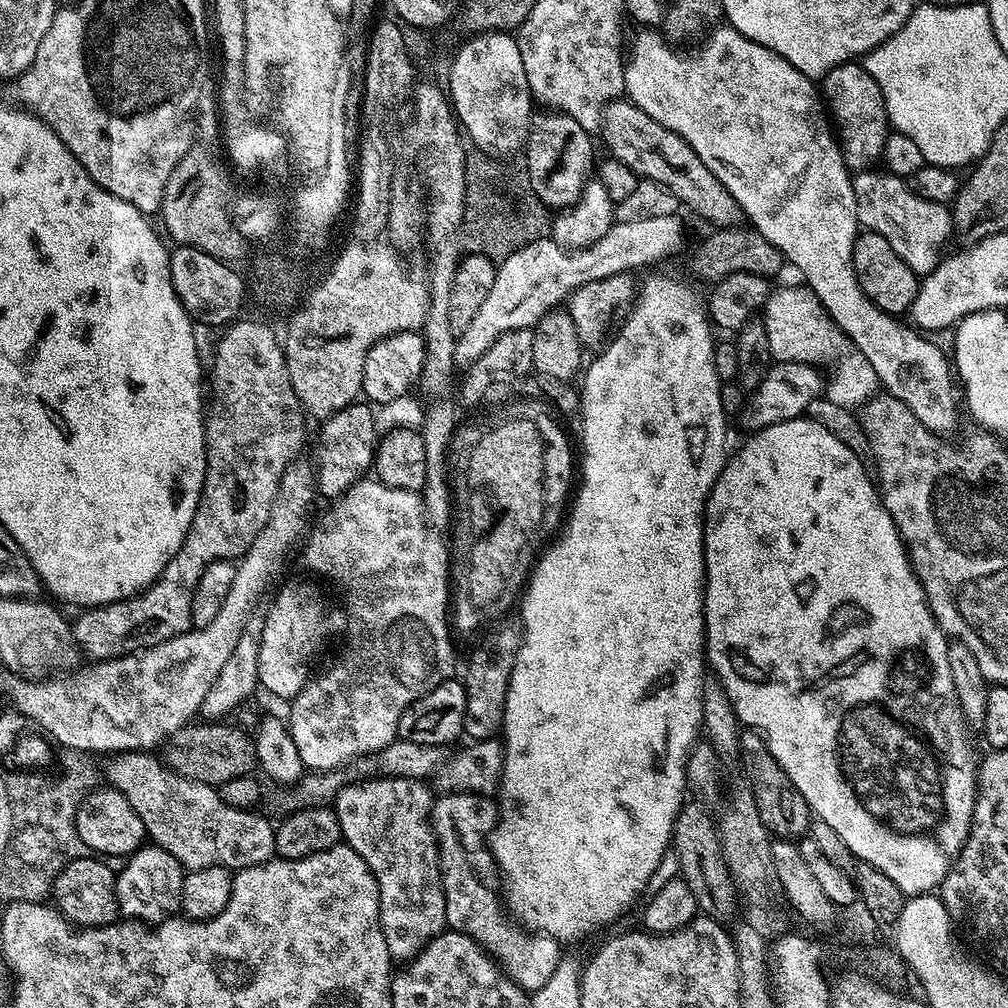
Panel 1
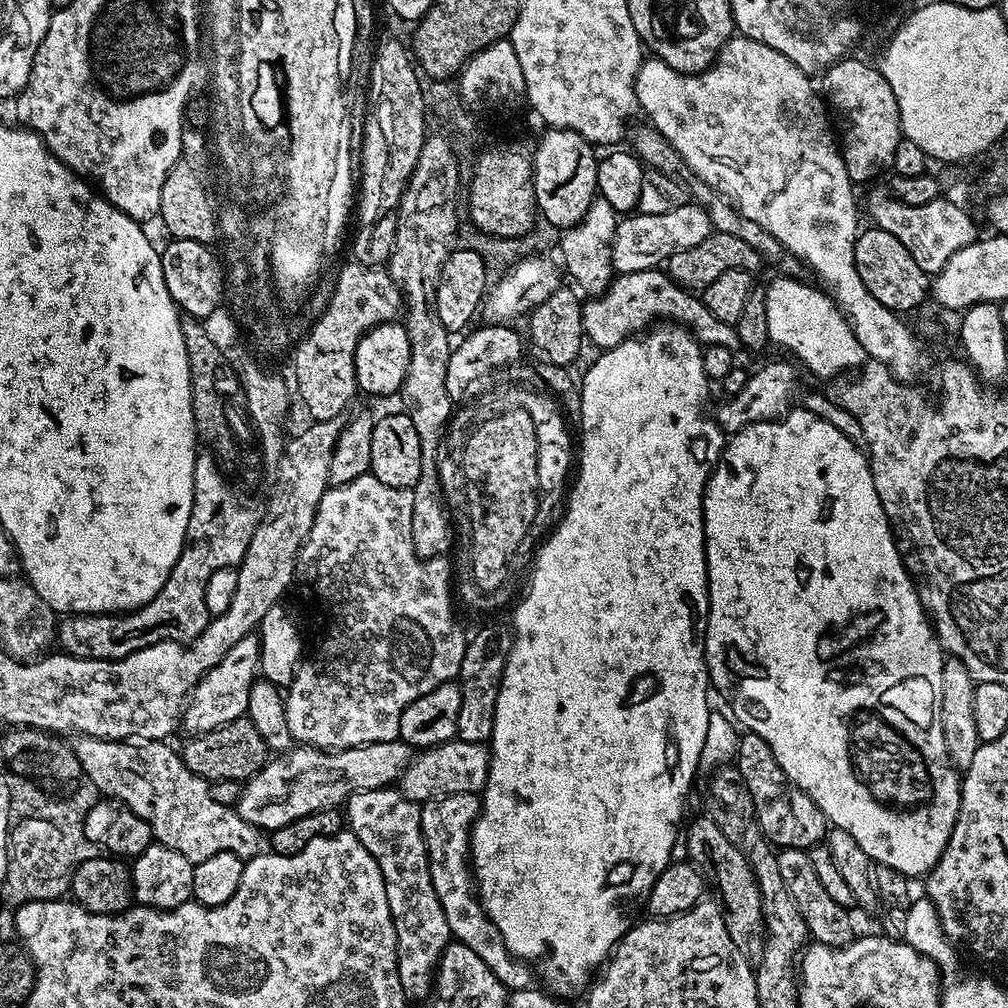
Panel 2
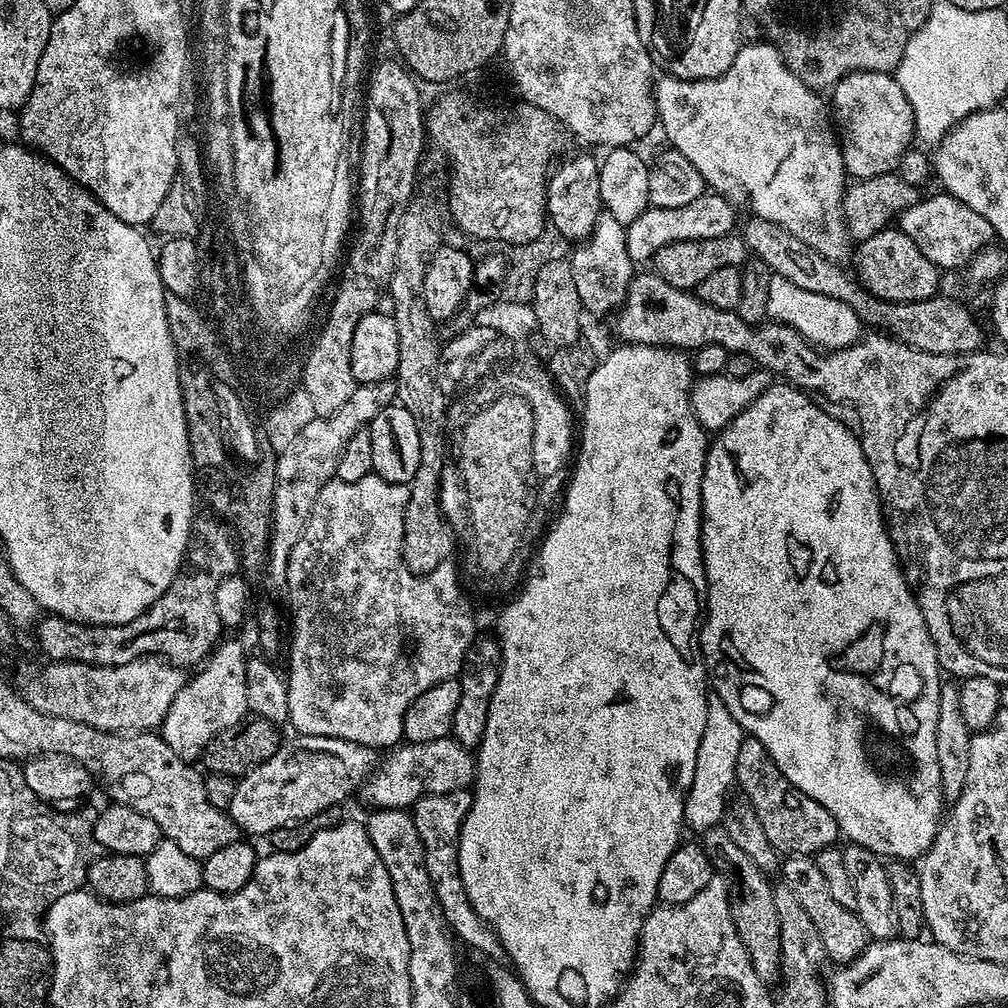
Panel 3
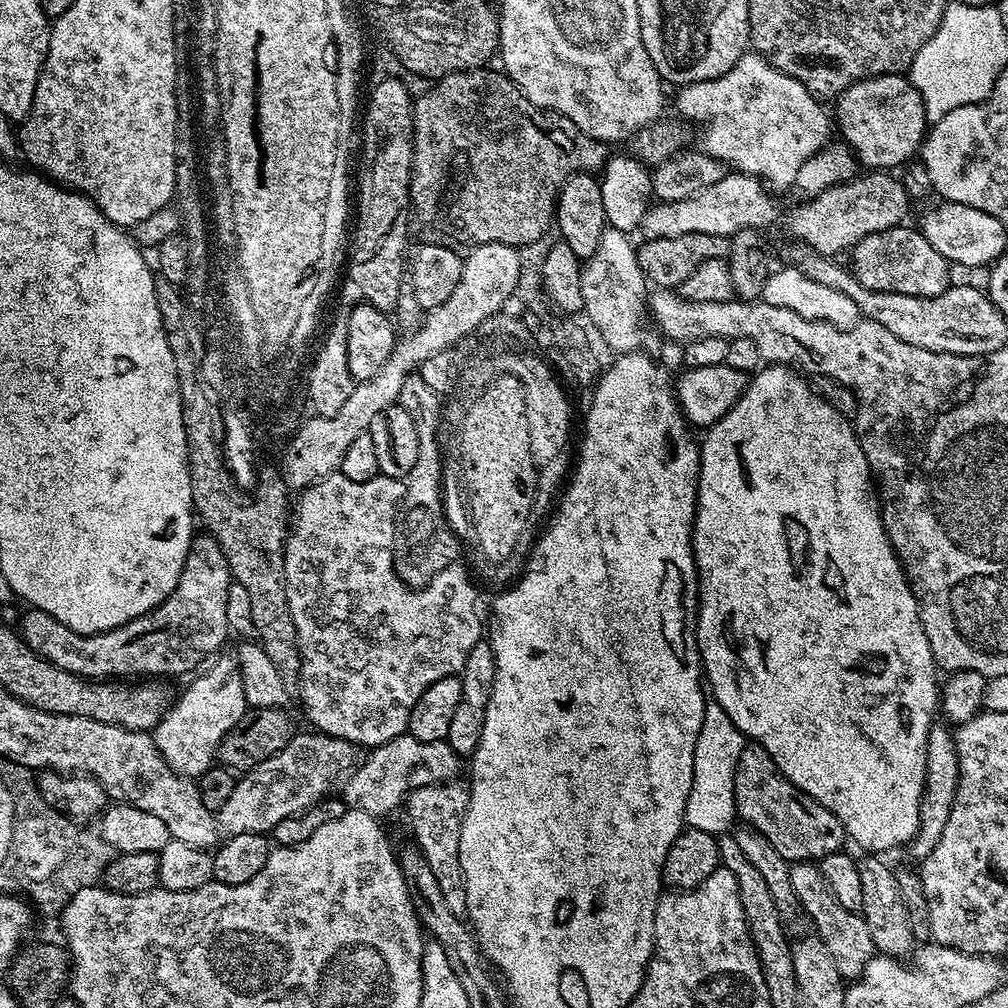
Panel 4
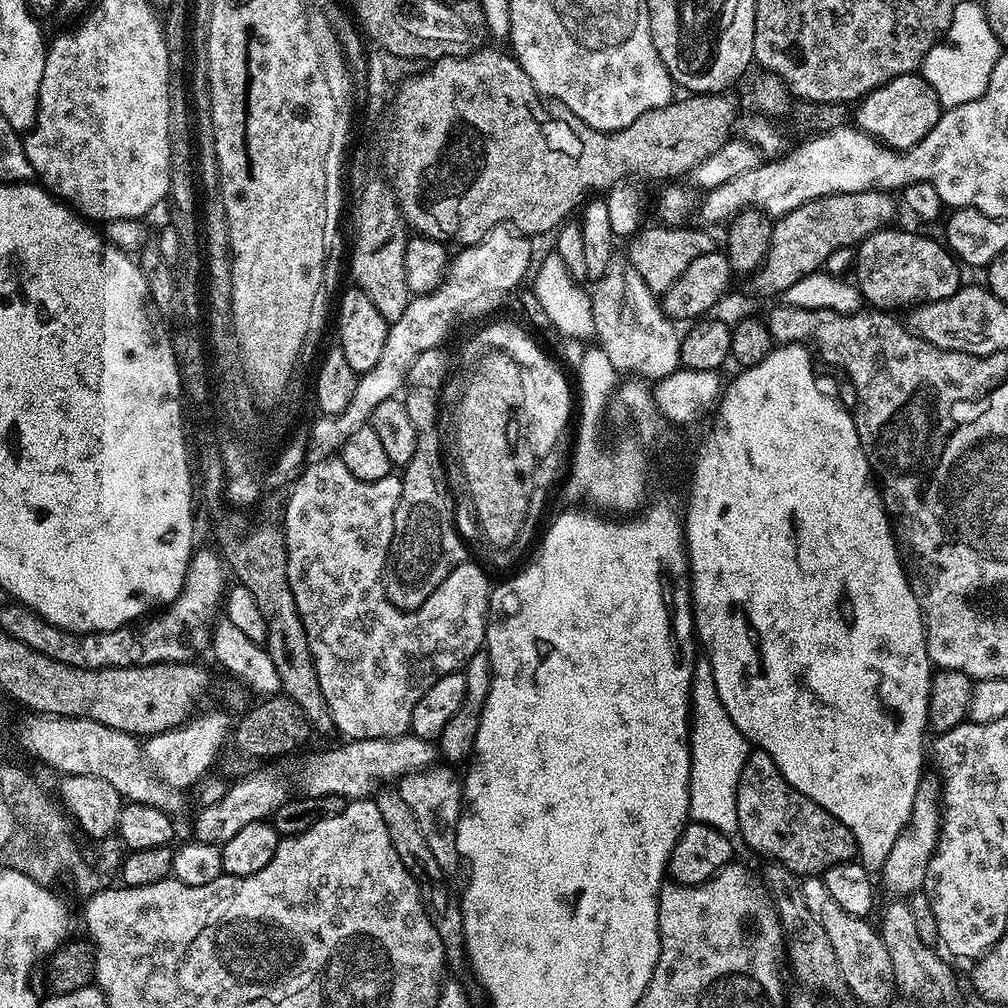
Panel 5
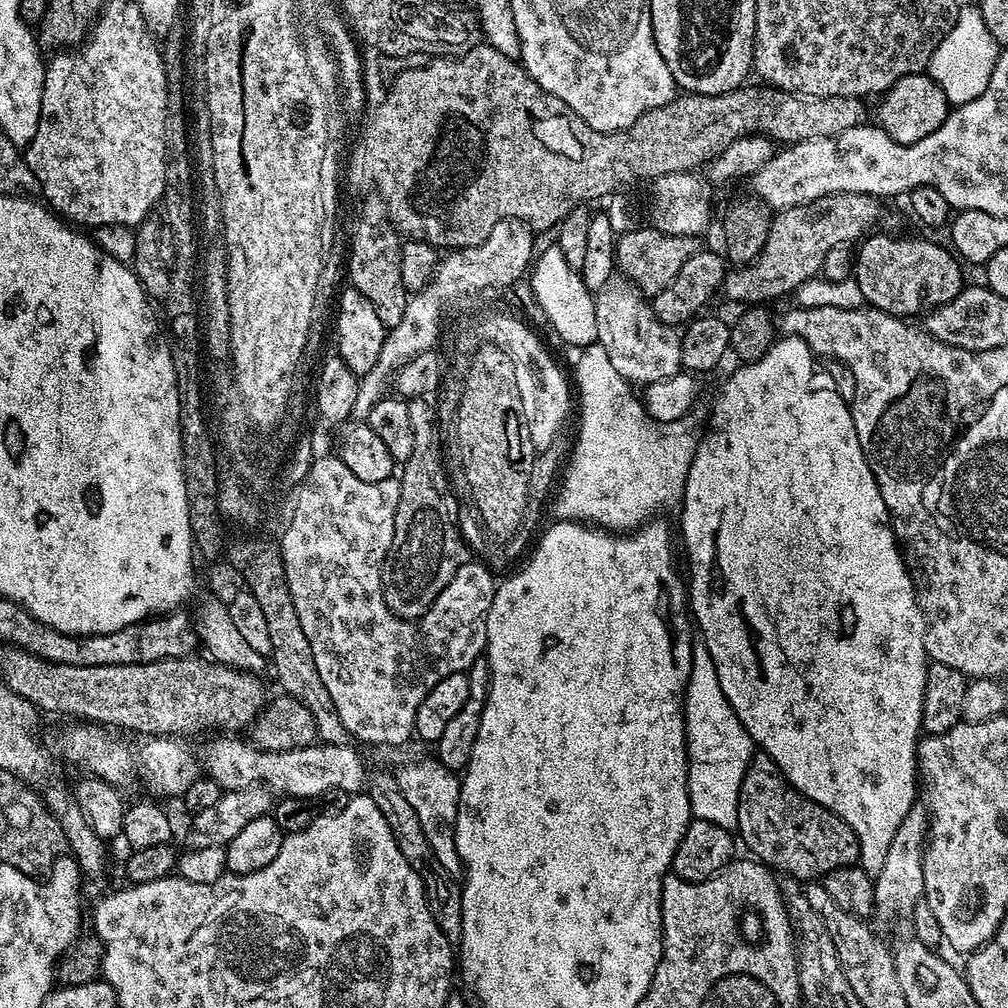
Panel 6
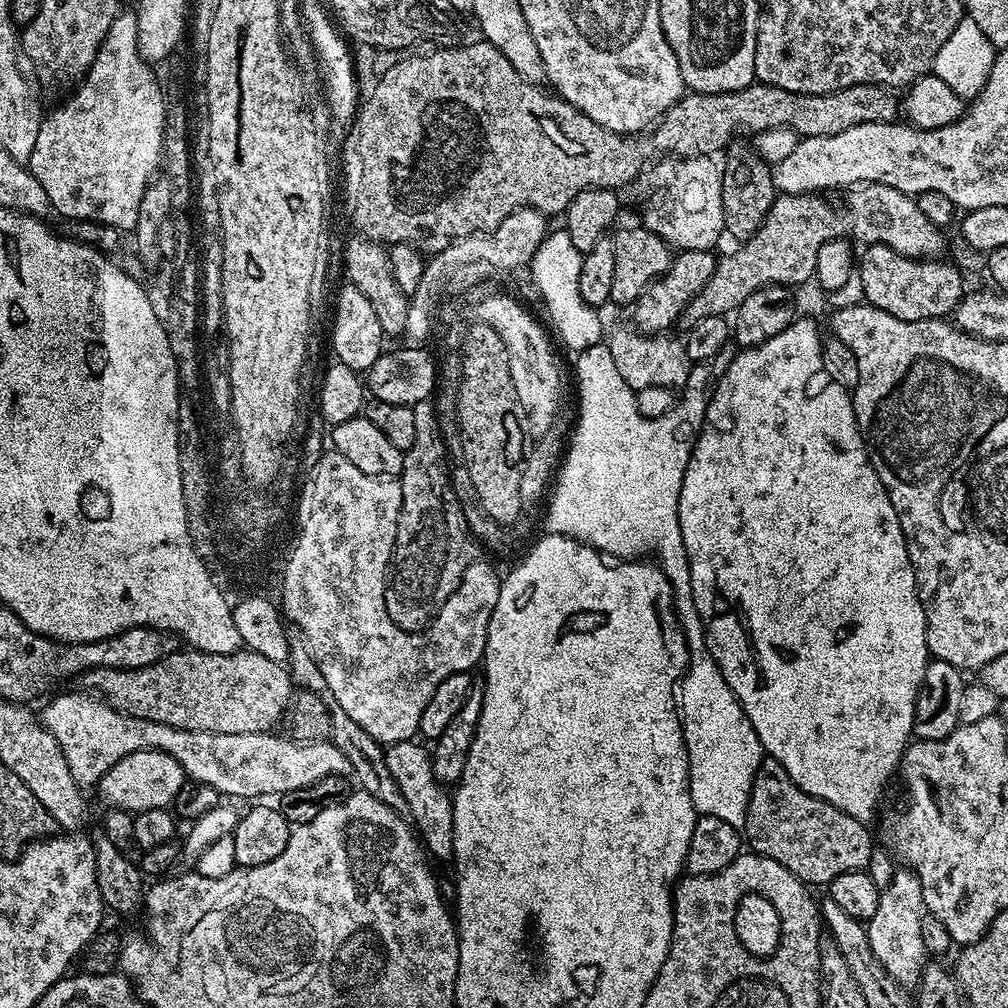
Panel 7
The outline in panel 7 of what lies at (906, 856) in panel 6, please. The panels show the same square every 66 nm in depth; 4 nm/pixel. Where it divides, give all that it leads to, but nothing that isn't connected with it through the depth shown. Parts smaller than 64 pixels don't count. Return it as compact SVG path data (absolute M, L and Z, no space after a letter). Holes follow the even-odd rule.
M897 869L890 883L881 889L877 913L866 922L867 938L874 958L882 962L886 974L890 974L901 986L919 985L920 975L926 963L925 946L922 943L921 918L924 915L924 899L921 883L911 869Z

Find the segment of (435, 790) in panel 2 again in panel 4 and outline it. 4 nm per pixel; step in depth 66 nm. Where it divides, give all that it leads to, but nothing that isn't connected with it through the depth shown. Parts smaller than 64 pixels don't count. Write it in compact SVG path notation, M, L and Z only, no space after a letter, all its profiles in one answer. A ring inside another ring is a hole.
M407 734L373 747L367 754L369 756L364 761L361 759L343 781L342 799L349 809L357 808L377 818L384 818L399 804L401 807L409 792L422 786L455 781L462 764L462 757L448 745L447 740L418 742L418 738Z

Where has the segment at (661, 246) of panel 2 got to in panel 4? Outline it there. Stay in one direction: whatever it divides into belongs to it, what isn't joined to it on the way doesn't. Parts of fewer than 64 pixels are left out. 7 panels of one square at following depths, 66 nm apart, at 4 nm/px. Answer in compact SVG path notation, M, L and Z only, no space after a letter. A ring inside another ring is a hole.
M732 170L714 185L706 186L704 190L699 190L698 193L683 198L682 201L653 203L646 210L638 232L639 235L642 234L641 237L644 240L653 240L654 238L678 238L678 234L718 234L731 238L743 228L764 230L767 229L767 224L772 224L776 220L776 204L772 201L771 195L773 196L773 193L765 187L758 177Z

